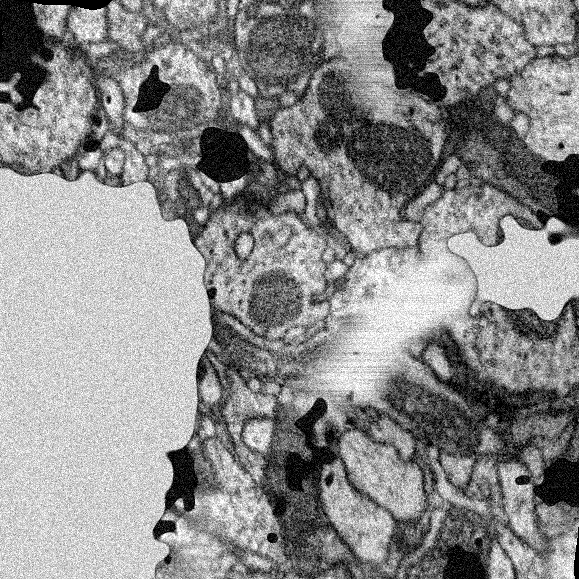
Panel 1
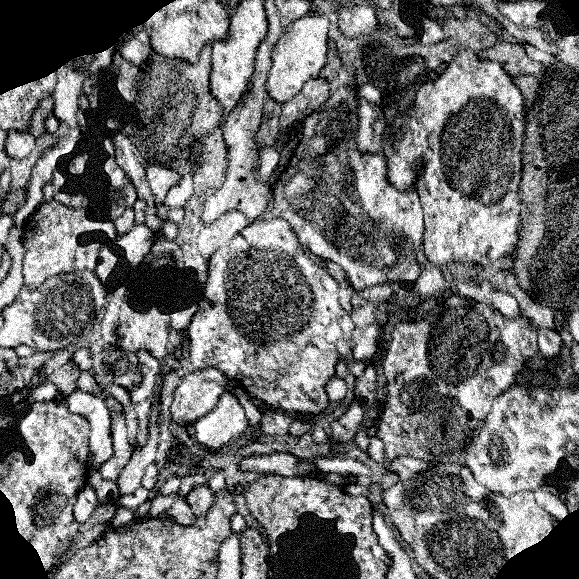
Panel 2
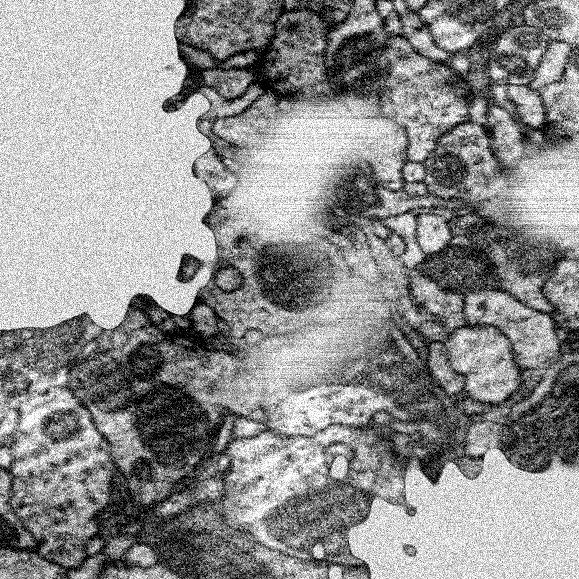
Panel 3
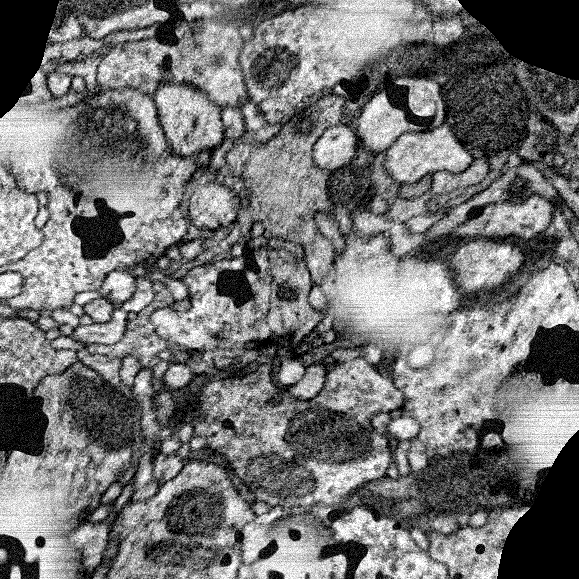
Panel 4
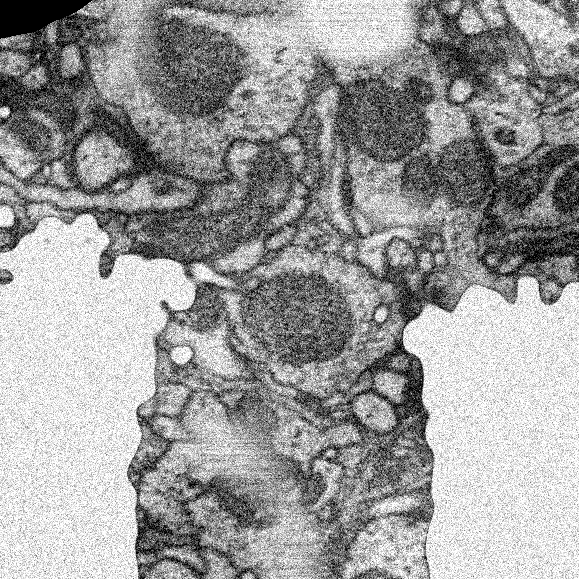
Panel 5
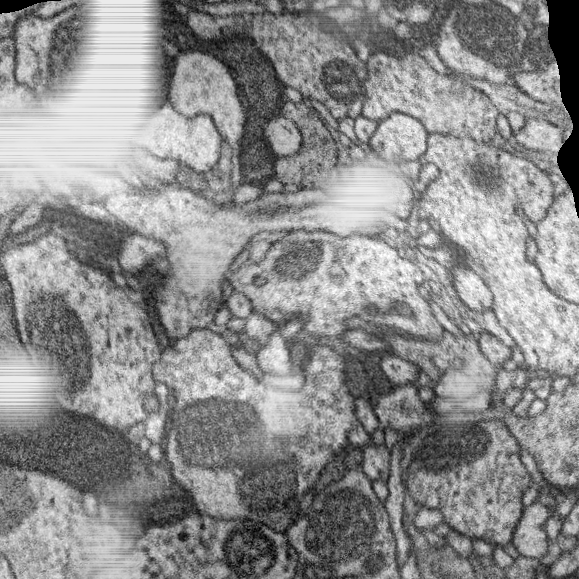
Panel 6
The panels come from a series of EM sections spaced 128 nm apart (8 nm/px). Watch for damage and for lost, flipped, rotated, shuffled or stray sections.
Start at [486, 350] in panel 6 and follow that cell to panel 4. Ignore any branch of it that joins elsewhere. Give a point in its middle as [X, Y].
[99, 309]

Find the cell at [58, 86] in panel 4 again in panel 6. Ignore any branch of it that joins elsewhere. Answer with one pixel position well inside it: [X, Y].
[516, 121]

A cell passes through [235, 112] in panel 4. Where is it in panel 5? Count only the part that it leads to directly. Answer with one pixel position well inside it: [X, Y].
[167, 426]

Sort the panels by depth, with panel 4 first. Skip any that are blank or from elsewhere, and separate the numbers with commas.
4, 6, 1, 3, 2, 5

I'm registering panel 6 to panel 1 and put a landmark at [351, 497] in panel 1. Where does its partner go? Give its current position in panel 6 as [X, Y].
[201, 98]

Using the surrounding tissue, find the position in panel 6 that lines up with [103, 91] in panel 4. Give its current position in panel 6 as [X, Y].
[485, 126]

